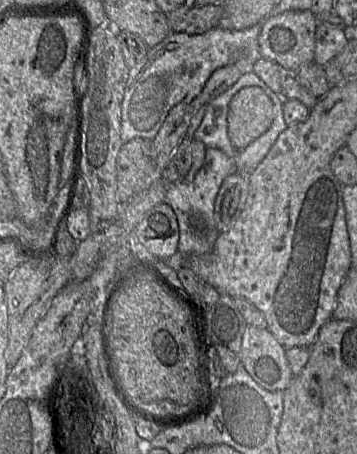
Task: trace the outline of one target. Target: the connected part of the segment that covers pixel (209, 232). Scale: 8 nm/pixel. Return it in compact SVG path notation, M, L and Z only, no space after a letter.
M209 148L203 167L192 182L171 184L167 191L165 203L170 205L178 219L178 252L186 257L200 256L211 252L219 235L214 220L215 200L223 181L234 172L234 159L216 148Z

